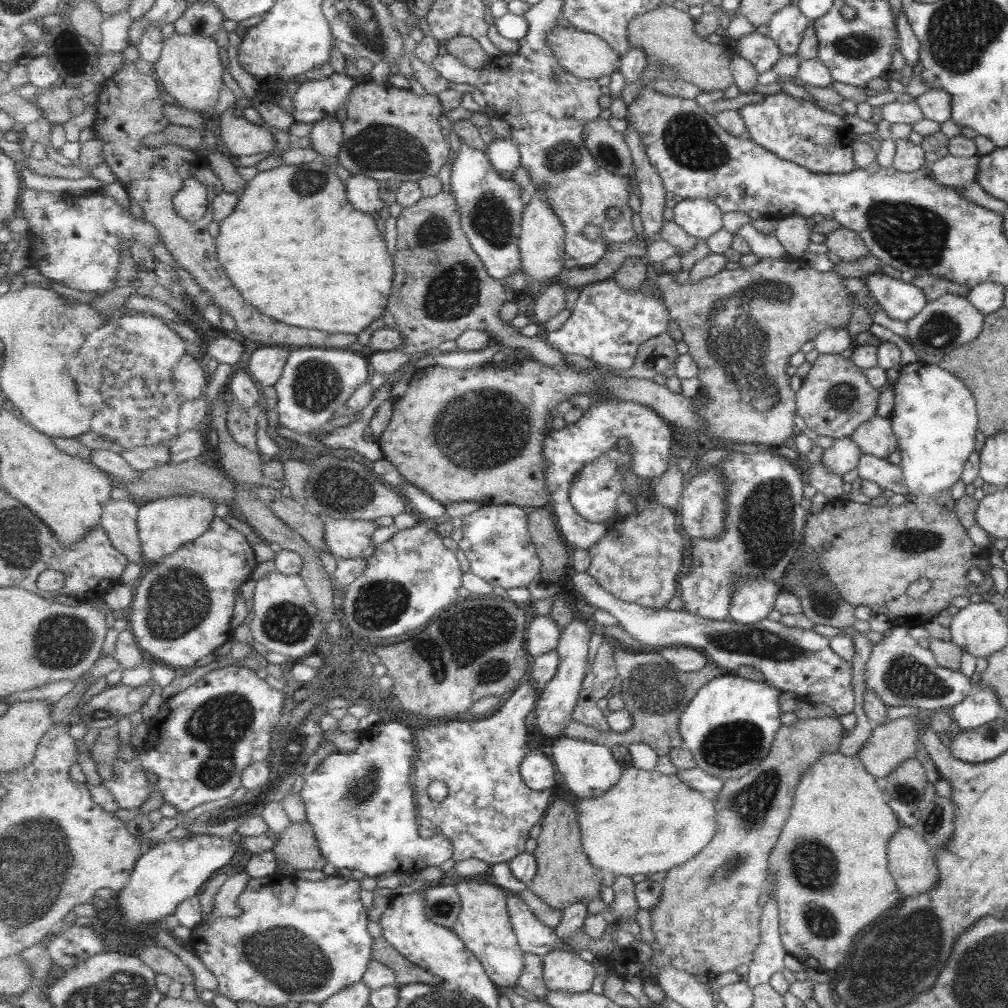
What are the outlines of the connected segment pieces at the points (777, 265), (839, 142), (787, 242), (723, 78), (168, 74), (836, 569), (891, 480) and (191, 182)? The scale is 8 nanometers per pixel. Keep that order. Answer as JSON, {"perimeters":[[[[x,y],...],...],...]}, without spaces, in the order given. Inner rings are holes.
{"perimeters":[[[[760,257],[751,266],[723,269],[719,274],[699,282],[690,282],[688,277],[670,272],[657,274],[657,279],[671,318],[684,333],[688,354],[700,368],[697,377],[702,384],[699,395],[704,405],[697,409],[708,427],[699,432],[689,430],[691,439],[698,439],[704,445],[712,438],[777,447],[785,445],[793,436],[793,410],[796,407],[793,400],[797,399],[789,388],[789,378],[785,374],[789,356],[795,354],[801,344],[813,340],[819,332],[847,324],[858,299],[849,295],[842,285],[843,278],[832,270],[816,271],[804,260],[787,262],[781,257]]],[[[783,91],[765,94],[761,102],[747,104],[739,114],[746,122],[749,139],[783,160],[821,175],[841,174],[856,168],[851,152],[852,133],[847,123],[806,99],[793,98]]],[[[789,215],[774,220],[773,234],[784,248],[784,252],[791,256],[802,257],[806,251],[811,230],[805,223],[805,217]]],[[[661,3],[654,11],[635,17],[630,22],[630,46],[640,46],[648,54],[648,63],[662,60],[673,72],[665,72],[663,79],[669,83],[692,83],[701,91],[724,91],[734,85],[732,72],[733,57],[728,55],[725,44],[711,44],[700,37],[695,28],[696,19],[672,5]]],[[[176,31],[164,41],[162,55],[153,65],[153,74],[179,107],[204,116],[209,116],[213,107],[219,103],[225,71],[227,63],[223,49],[212,37],[203,34],[179,34]]],[[[917,494],[909,496],[906,501],[899,505],[885,503],[881,507],[869,504],[861,504],[845,498],[828,500],[819,513],[807,515],[806,526],[803,531],[803,548],[801,556],[817,553],[823,547],[827,548],[821,558],[817,558],[817,565],[821,567],[823,575],[829,583],[837,590],[838,595],[845,602],[857,606],[865,606],[871,610],[873,615],[883,614],[889,619],[895,619],[895,626],[902,622],[911,622],[913,625],[927,623],[937,614],[946,609],[948,602],[959,594],[982,595],[985,590],[993,586],[989,576],[993,566],[989,563],[982,548],[975,547],[967,538],[965,528],[961,526],[951,510],[951,500],[945,498],[945,505],[936,502],[937,495]],[[969,567],[977,567],[985,576],[981,586],[969,586],[967,580],[962,576]],[[924,577],[931,581],[931,588],[920,597],[913,599],[905,593],[908,585],[918,578]]],[[[861,454],[855,470],[859,478],[875,482],[881,489],[891,490],[893,494],[908,496],[899,464],[891,465],[885,458]]],[[[187,179],[173,198],[173,210],[184,220],[199,223],[207,217],[210,204],[206,184],[197,179]]]]}

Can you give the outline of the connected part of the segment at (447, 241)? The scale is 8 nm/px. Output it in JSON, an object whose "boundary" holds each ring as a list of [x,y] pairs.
{"boundary":[[[452,190],[443,191],[432,197],[423,197],[419,203],[404,208],[398,217],[396,254],[394,257],[395,284],[389,296],[389,309],[396,318],[399,330],[408,336],[407,352],[415,352],[415,356],[437,352],[437,346],[445,340],[461,336],[466,330],[484,330],[499,336],[500,340],[511,349],[521,349],[527,358],[554,366],[571,365],[563,360],[563,354],[549,346],[546,340],[537,335],[533,337],[521,335],[511,323],[501,320],[499,310],[507,302],[507,292],[503,280],[492,277],[478,253],[471,246],[462,227],[460,210]]]}

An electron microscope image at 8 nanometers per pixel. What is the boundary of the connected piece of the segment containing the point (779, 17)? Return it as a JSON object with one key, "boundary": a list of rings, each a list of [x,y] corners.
{"boundary":[[[795,1],[774,12],[774,16],[767,24],[767,36],[777,45],[781,54],[796,54],[805,28],[809,24],[808,18],[796,7]]]}

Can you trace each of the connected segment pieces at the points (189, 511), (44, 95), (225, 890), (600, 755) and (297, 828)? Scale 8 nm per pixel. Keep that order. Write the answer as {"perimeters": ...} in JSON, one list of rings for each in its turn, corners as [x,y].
{"perimeters":[[[[177,495],[174,497],[160,498],[157,501],[141,503],[138,514],[139,536],[141,549],[145,560],[155,567],[173,552],[178,552],[185,544],[193,543],[207,530],[210,530],[214,522],[215,502],[205,495]]],[[[53,87],[40,90],[35,104],[43,110],[44,116],[49,119],[51,124],[63,126],[74,116],[69,110],[67,94],[71,94],[70,87]]],[[[245,870],[227,879],[216,894],[213,910],[205,916],[202,922],[213,920],[218,916],[239,916],[242,910],[238,905],[238,900],[250,880],[251,878]]],[[[563,736],[555,740],[549,752],[555,759],[556,767],[564,776],[564,783],[579,799],[602,797],[610,791],[622,778],[625,766],[615,760],[608,746],[593,741]]],[[[308,820],[289,825],[271,849],[277,855],[277,872],[283,875],[295,875],[297,870],[323,870],[328,861]]]]}

